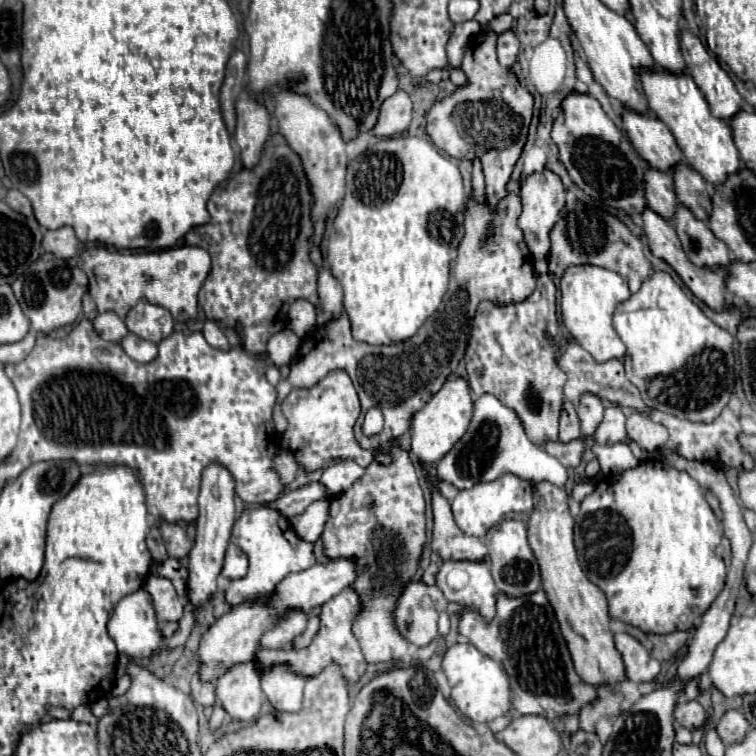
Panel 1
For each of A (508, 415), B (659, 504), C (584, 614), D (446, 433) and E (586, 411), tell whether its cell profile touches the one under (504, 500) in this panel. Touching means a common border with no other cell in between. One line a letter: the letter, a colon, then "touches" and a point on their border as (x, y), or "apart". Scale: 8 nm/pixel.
A: touches (496, 479)
B: apart
C: touches (533, 499)
D: apart
E: apart

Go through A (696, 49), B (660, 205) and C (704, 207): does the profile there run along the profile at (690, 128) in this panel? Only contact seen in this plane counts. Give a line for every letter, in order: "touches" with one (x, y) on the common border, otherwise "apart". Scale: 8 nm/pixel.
A: touches (705, 99)
B: apart
C: touches (698, 173)

